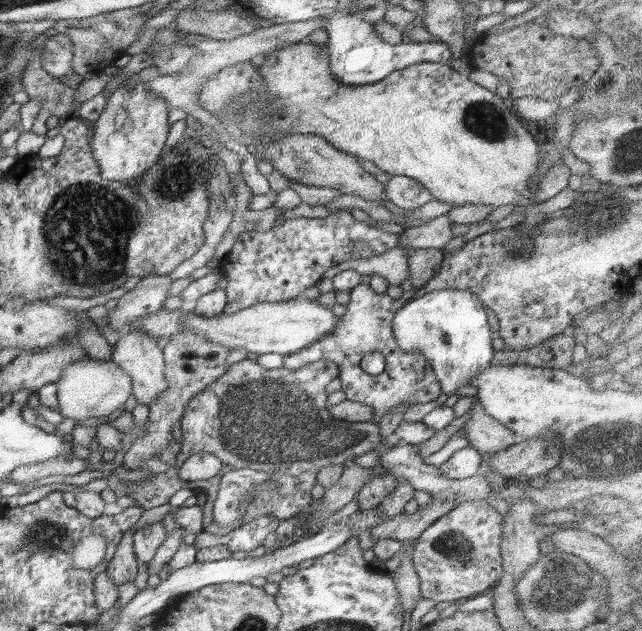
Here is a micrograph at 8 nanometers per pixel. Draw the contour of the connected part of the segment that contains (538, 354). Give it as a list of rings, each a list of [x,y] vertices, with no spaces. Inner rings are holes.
[[[562,332],[532,348],[513,353],[511,361],[533,367],[566,369],[572,363],[572,351],[576,344],[573,334]]]

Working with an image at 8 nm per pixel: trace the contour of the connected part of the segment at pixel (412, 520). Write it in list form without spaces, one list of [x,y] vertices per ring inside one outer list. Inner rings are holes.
[[[434,499],[432,503],[418,510],[415,514],[398,514],[373,527],[371,530],[372,540],[375,544],[384,538],[394,538],[402,543],[417,540],[424,533],[424,530],[427,530],[436,520],[453,510],[458,504],[457,500],[441,502]]]

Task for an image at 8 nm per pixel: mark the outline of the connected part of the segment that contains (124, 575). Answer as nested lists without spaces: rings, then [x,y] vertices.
[[[130,528],[121,539],[112,562],[106,570],[110,581],[119,586],[126,581],[134,581],[140,566],[134,553],[134,528]]]

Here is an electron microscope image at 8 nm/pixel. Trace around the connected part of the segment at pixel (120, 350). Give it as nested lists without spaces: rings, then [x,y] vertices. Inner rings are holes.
[[[134,329],[134,331],[120,332],[118,342],[114,344],[111,351],[111,360],[114,360],[119,368],[122,368],[128,376],[132,377],[132,394],[134,394],[138,403],[150,406],[150,403],[158,397],[158,393],[168,389],[168,382],[164,378],[166,366],[162,345],[154,337],[148,335],[146,331]]]

